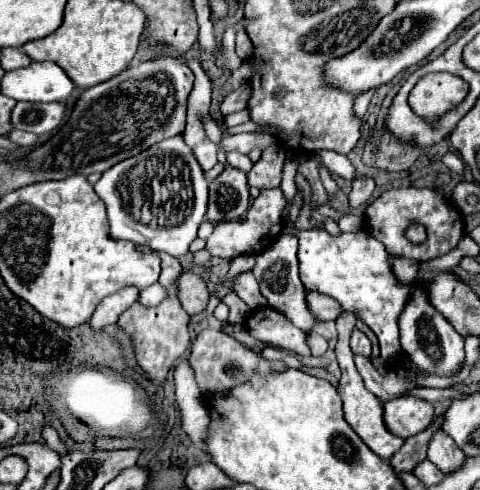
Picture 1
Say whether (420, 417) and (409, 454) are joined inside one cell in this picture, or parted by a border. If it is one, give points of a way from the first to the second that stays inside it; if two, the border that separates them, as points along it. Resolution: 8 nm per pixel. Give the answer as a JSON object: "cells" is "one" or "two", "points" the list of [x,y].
{"cells":"two","points":[[404,440],[416,436],[418,433],[422,433],[422,431],[425,431],[433,423],[435,417]]}

